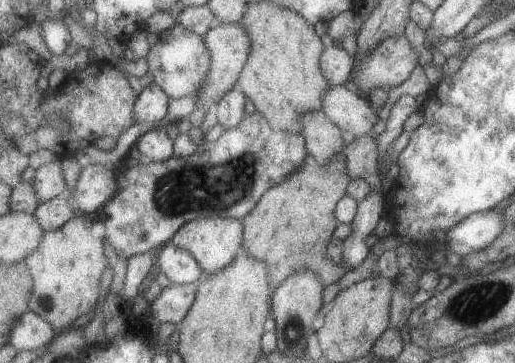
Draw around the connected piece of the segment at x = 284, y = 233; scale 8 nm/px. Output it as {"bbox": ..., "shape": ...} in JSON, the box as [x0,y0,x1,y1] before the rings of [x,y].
{"bbox":[245,152,349,289],"shape":[[[344,152],[333,156],[327,166],[309,156],[303,166],[291,174],[291,178],[269,190],[263,202],[259,202],[259,206],[245,220],[245,248],[255,258],[267,262],[274,289],[298,272],[313,272],[323,286],[337,282],[348,272],[331,260],[329,246],[339,223],[338,202],[347,194],[349,181]]]}

